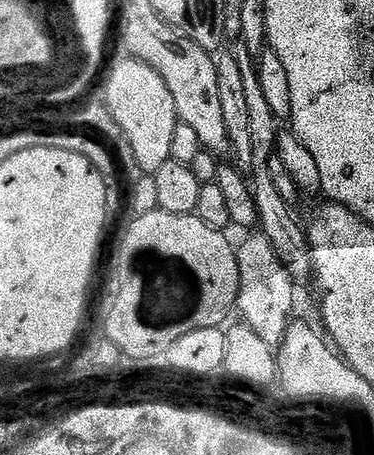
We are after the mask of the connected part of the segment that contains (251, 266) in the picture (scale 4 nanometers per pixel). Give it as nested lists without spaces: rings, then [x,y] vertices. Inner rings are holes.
[[[261,232],[251,233],[242,244],[237,247],[237,269],[240,272],[240,286],[236,302],[237,311],[241,312],[241,319],[250,329],[255,330],[264,342],[276,348],[287,332],[287,326],[292,322],[292,308],[294,306],[294,281],[285,267],[272,250],[271,243]]]

